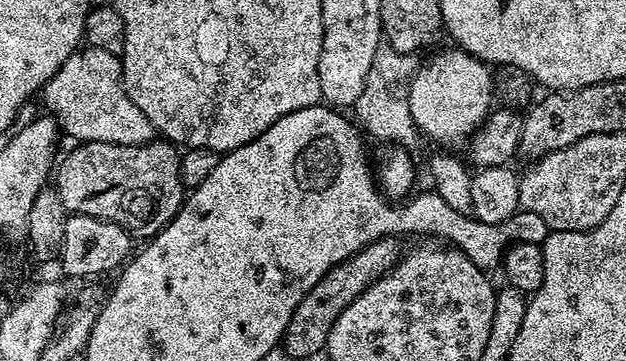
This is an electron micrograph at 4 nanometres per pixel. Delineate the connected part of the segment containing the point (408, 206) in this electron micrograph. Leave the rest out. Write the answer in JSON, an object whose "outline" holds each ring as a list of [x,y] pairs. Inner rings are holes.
{"outline":[[[430,189],[430,191],[415,195],[413,194],[396,207],[397,217],[392,220],[387,234],[392,237],[403,236],[402,233],[438,237],[440,239],[437,240],[455,246],[464,256],[470,258],[474,265],[478,265],[485,271],[491,271],[494,268],[497,270],[503,262],[505,252],[513,243],[543,246],[550,233],[546,221],[543,221],[538,213],[518,209],[504,222],[482,222],[471,215],[464,215],[455,211],[435,190]]]}

